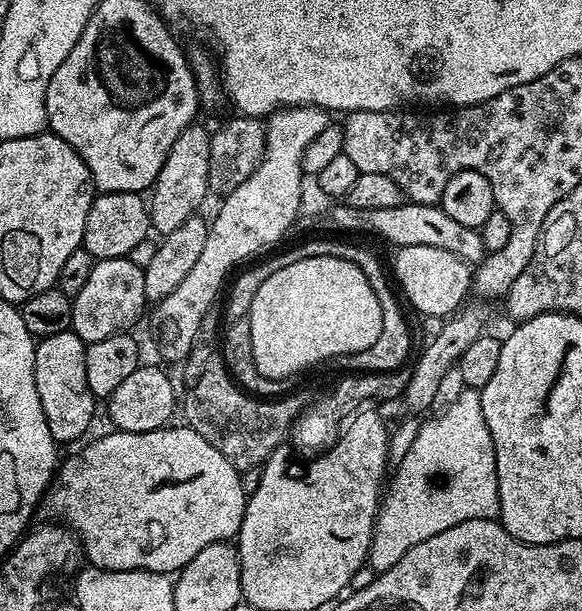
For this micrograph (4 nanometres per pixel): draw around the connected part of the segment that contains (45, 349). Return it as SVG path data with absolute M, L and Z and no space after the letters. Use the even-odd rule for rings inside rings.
M73 329L38 339L34 348L36 393L40 393L40 405L44 405L44 421L48 421L48 429L59 445L77 444L94 419L96 400L92 389L88 389L88 369L84 369L86 348Z

